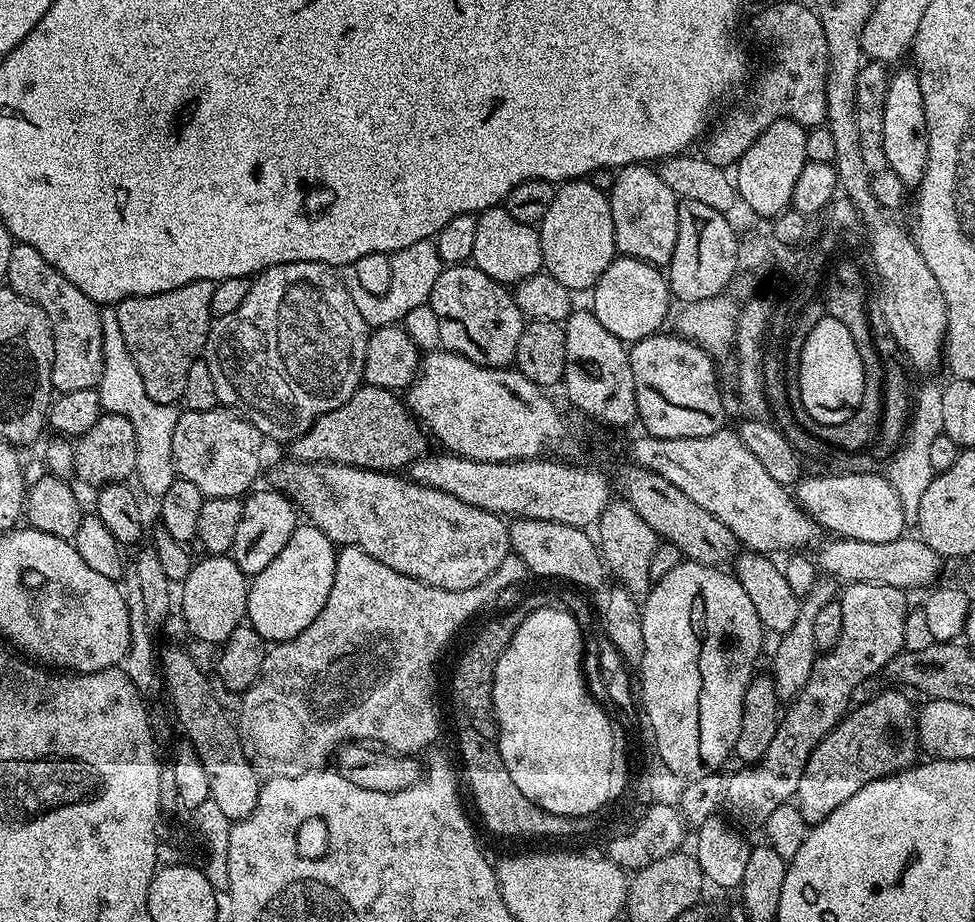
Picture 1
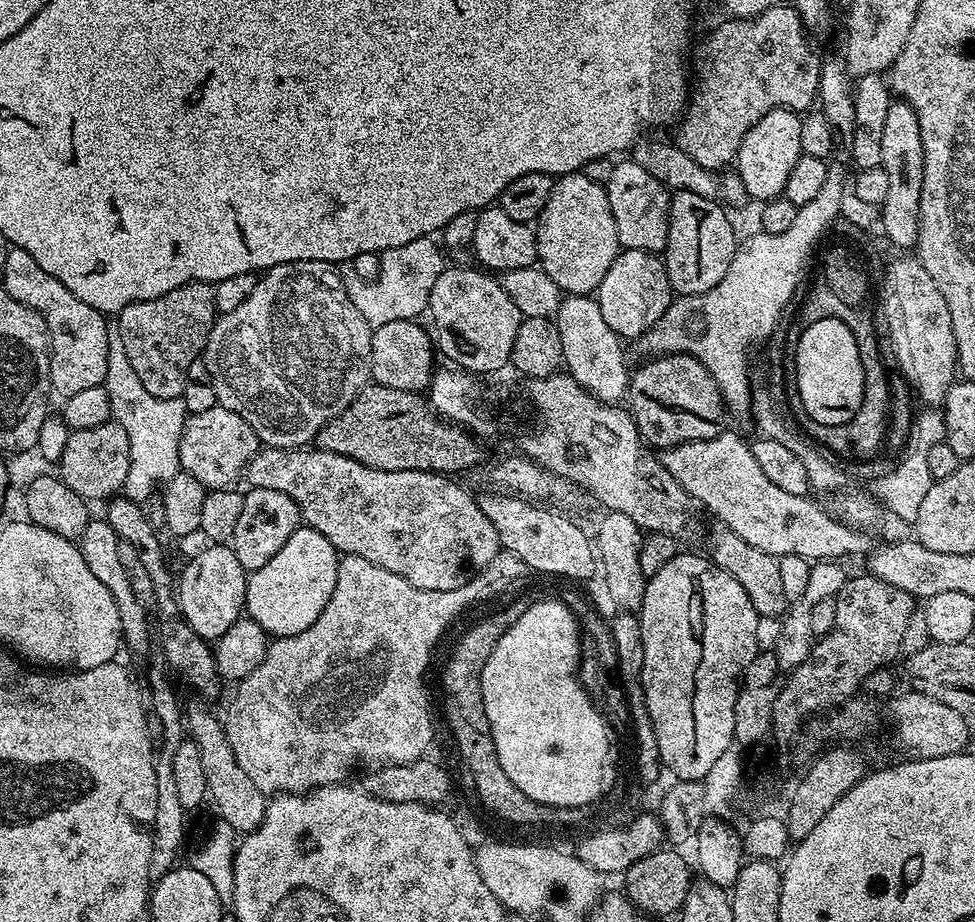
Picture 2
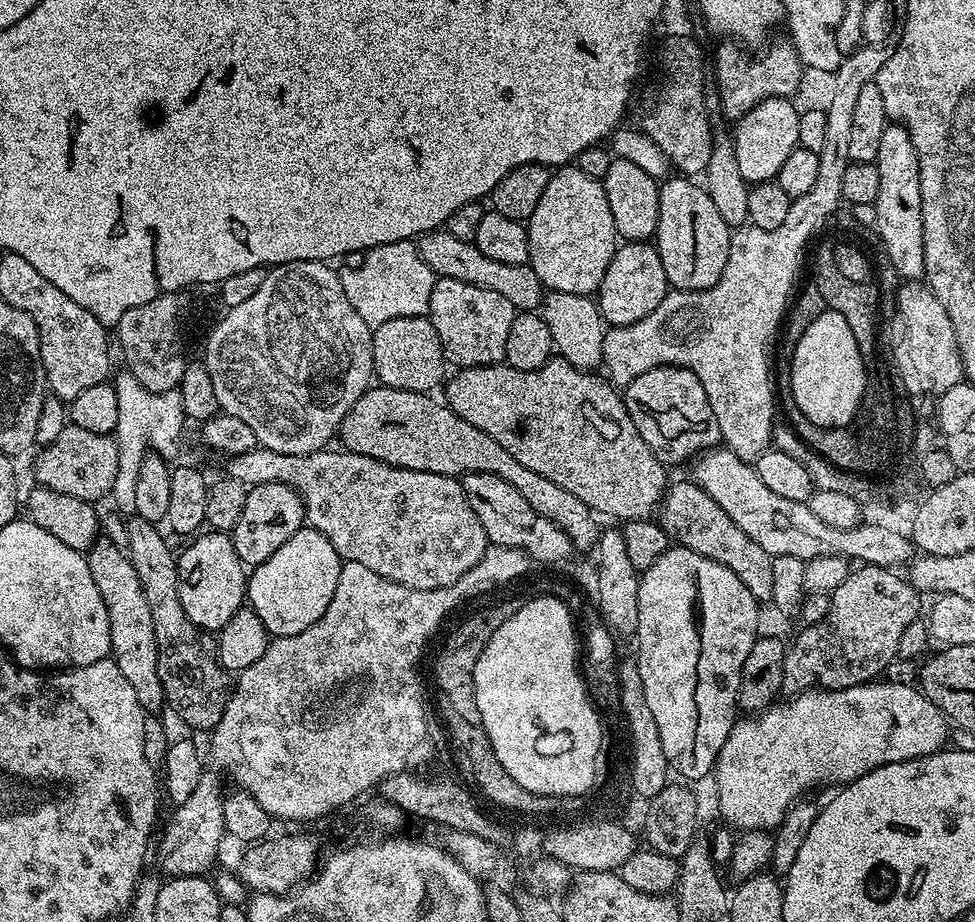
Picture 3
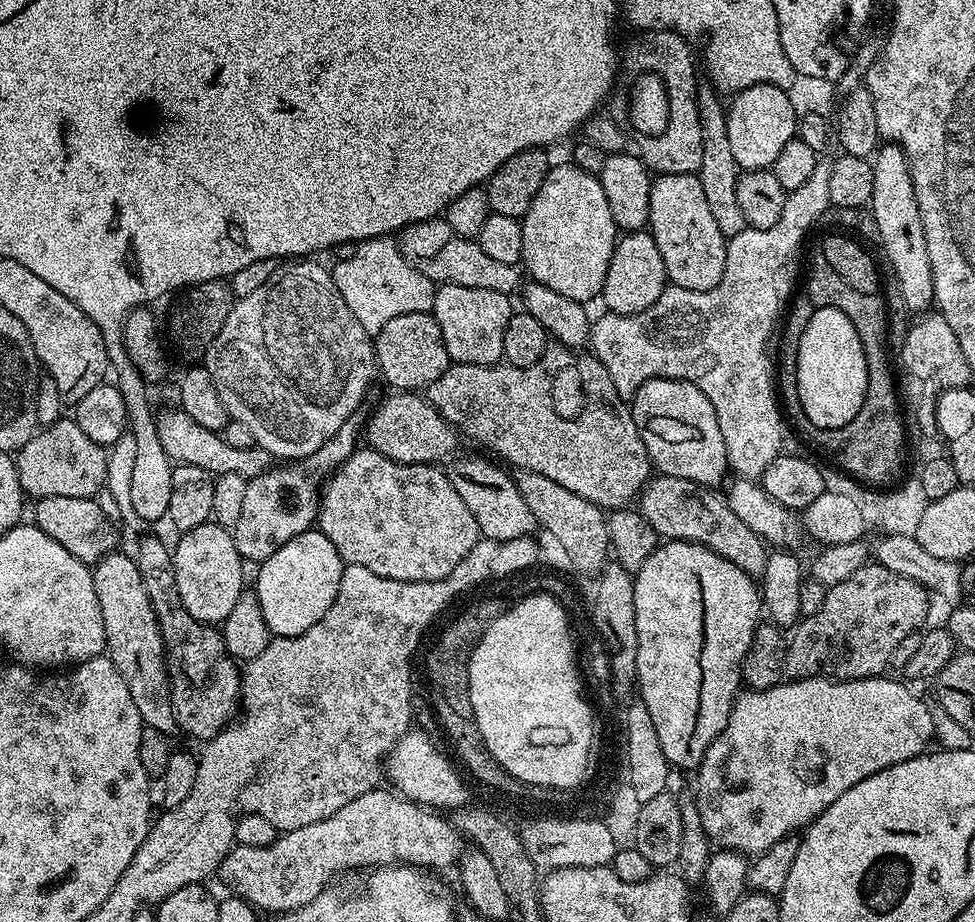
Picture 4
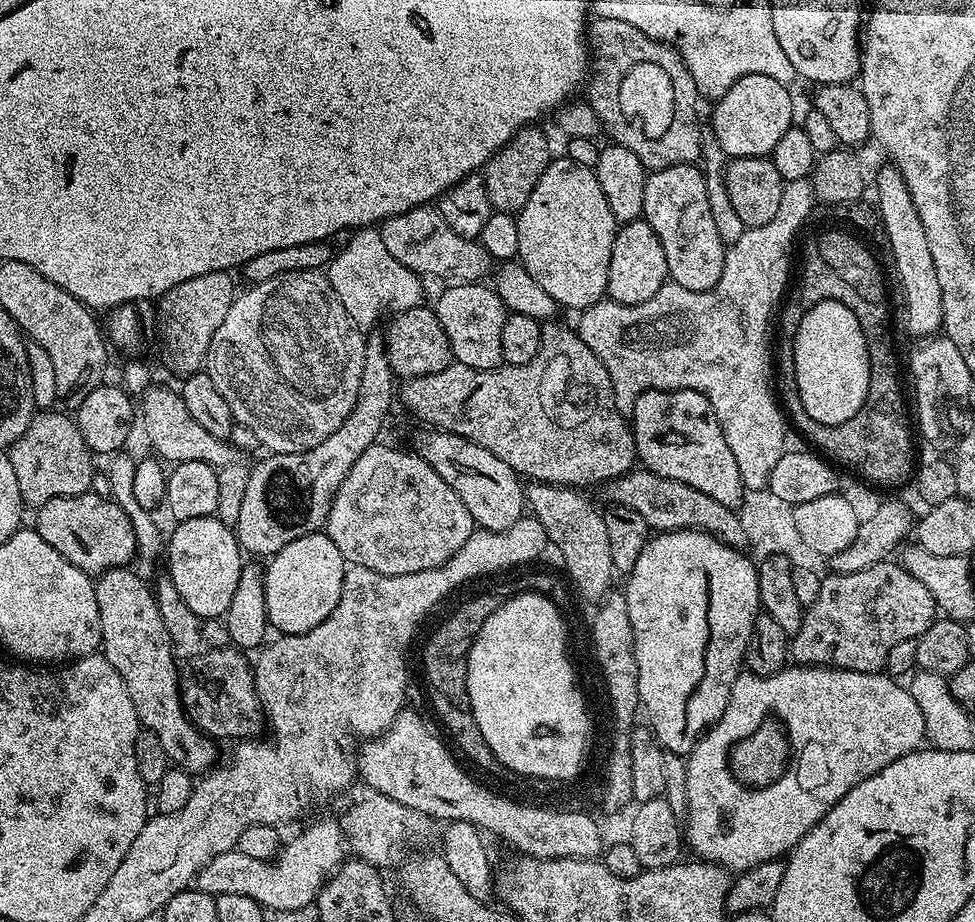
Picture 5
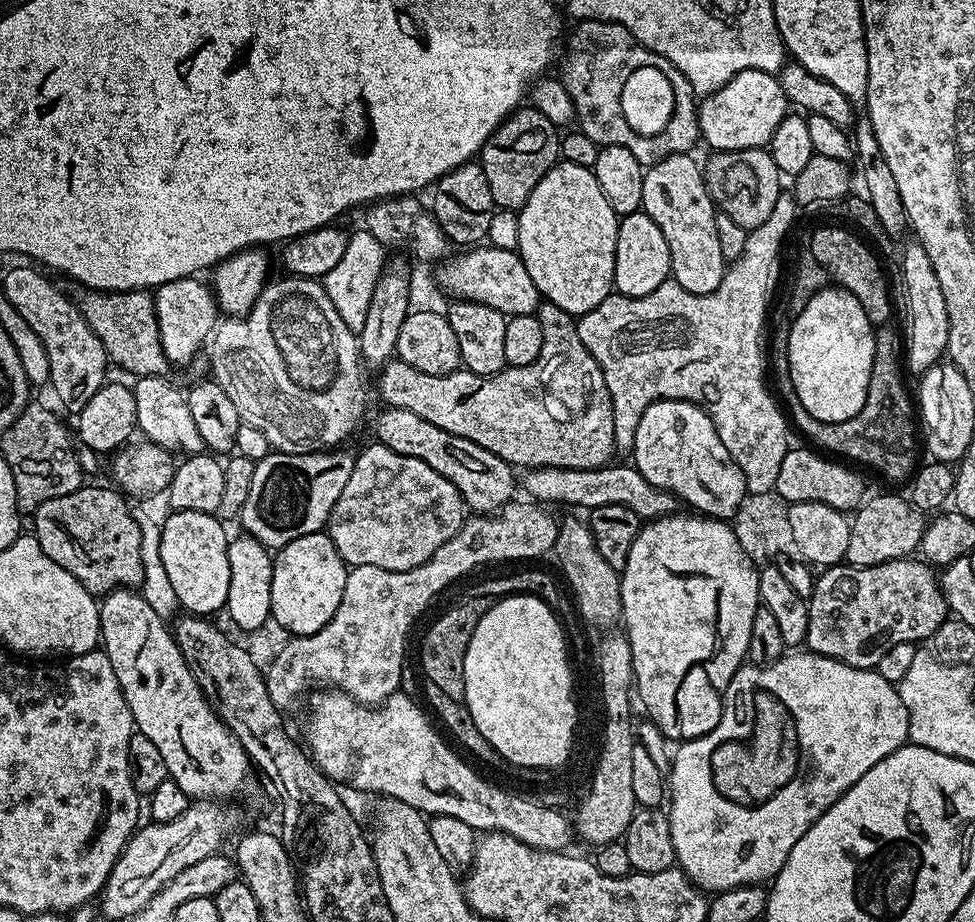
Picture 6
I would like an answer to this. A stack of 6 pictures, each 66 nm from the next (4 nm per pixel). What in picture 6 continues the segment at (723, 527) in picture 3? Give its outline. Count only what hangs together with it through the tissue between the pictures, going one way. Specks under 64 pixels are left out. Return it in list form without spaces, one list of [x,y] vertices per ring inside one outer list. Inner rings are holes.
[[[609,463],[602,468],[533,468],[522,476],[522,488],[529,492],[533,501],[544,506],[552,504],[573,504],[576,508],[591,510],[602,506],[626,506],[638,514],[641,521],[659,520],[662,516],[671,516],[677,511],[678,501],[673,492],[650,486],[646,478],[631,464]]]

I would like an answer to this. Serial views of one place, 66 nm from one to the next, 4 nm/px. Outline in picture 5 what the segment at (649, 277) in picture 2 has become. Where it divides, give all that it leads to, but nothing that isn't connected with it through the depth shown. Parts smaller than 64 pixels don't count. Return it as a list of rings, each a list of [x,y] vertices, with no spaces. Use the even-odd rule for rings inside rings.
[[[641,218],[631,220],[629,224],[620,224],[616,230],[614,246],[610,250],[607,299],[619,304],[646,302],[646,298],[654,298],[654,294],[658,294],[668,279],[666,250],[662,250],[662,242],[648,221]]]

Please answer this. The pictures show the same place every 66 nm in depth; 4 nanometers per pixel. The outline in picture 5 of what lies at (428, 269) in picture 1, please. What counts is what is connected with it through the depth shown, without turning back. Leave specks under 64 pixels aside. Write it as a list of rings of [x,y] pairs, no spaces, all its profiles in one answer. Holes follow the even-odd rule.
[[[369,226],[351,233],[348,245],[337,251],[332,257],[332,263],[326,269],[330,286],[334,286],[334,294],[346,306],[346,314],[361,330],[372,330],[383,318],[384,312],[405,312],[411,308],[421,307],[424,288],[421,277],[412,272],[398,258],[390,255],[382,242],[379,231]]]

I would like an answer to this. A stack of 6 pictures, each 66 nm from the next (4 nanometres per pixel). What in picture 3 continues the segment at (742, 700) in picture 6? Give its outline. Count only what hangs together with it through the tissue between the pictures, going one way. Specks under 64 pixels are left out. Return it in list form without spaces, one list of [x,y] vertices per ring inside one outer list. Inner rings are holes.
[[[869,682],[833,692],[799,692],[783,702],[771,704],[759,714],[737,719],[716,759],[716,804],[724,815],[723,823],[733,829],[740,828],[744,832],[775,830],[792,805],[807,793],[804,792],[807,788],[815,784],[851,784],[878,766],[917,760],[919,756],[941,751],[950,740],[948,717],[934,706],[934,702],[926,699],[919,687],[911,684]]]

